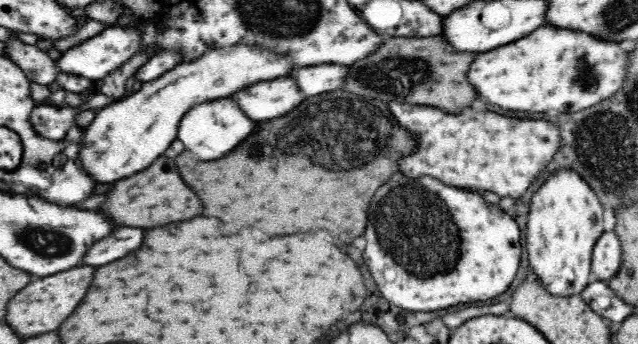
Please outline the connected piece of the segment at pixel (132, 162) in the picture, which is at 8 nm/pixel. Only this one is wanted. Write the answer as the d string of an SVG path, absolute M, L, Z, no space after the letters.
M237 43L237 45L225 47L225 49L213 48L211 51L205 51L203 57L193 59L189 63L179 63L161 77L143 82L141 88L130 96L116 102L109 102L103 109L98 110L93 121L85 128L85 135L83 135L81 143L81 155L79 155L81 162L87 170L87 174L91 174L91 178L95 178L97 183L116 183L120 179L149 167L153 161L163 155L171 142L178 138L179 123L183 119L183 115L187 111L191 111L191 107L198 106L199 103L209 103L215 99L229 99L235 93L253 87L255 83L293 75L291 73L293 69L297 69L297 65L293 63L291 55L275 53L263 45Z

